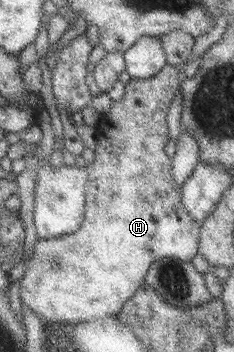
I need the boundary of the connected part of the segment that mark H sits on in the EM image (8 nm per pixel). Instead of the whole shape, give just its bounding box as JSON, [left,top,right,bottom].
[21,65,202,324]

